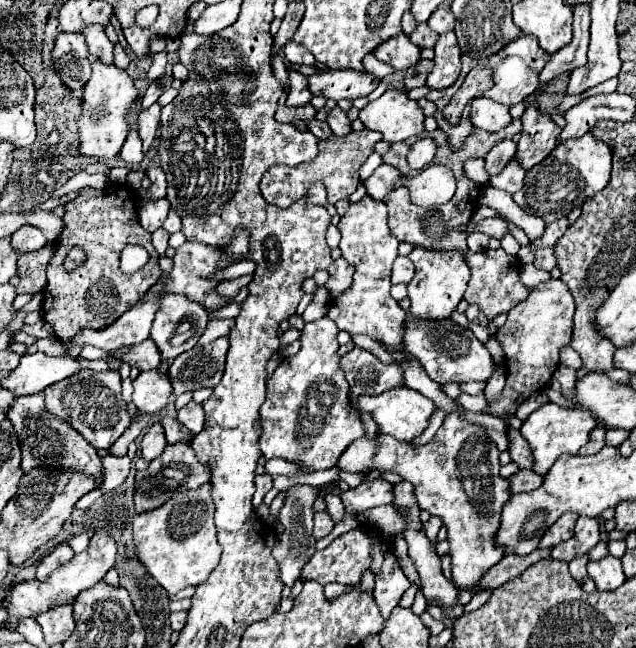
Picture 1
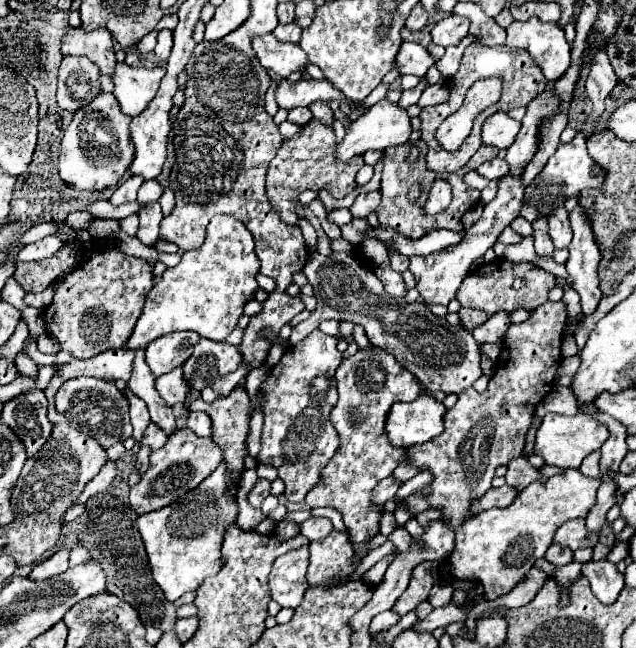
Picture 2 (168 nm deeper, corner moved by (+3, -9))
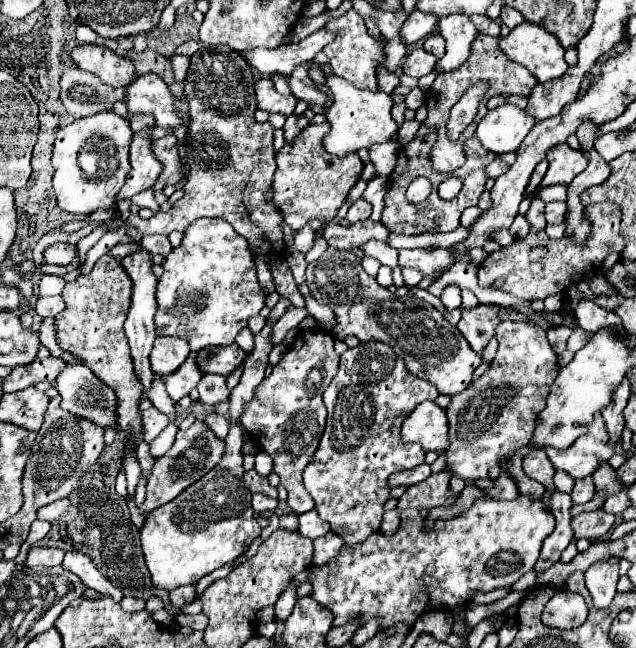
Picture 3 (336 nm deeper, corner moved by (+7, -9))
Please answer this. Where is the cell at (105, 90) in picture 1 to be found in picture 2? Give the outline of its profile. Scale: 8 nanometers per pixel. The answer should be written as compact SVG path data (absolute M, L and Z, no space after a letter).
M104 91L98 93L98 97L86 107L78 109L60 143L60 179L80 191L102 191L116 185L134 157L134 143L130 141L130 121L132 117L126 117L120 111L116 97Z

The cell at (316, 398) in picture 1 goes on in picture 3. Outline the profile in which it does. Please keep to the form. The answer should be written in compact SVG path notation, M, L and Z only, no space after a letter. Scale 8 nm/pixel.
M326 329L300 331L282 361L254 389L252 401L244 405L240 415L248 435L274 459L274 471L280 477L280 485L288 491L288 505L298 515L314 509L314 501L302 485L302 471L312 461L324 431L326 407L322 403L322 393L336 375L338 361L334 337Z

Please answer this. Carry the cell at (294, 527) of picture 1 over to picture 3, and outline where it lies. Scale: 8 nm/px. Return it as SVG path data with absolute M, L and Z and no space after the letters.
M290 581L288 589L280 595L280 599L274 605L276 607L276 619L286 621L294 609L294 605L296 605L296 585L294 585L294 581Z

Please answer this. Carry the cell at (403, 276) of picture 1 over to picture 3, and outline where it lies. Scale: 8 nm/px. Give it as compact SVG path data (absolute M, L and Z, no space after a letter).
M368 241L366 245L362 245L362 251L368 255L368 257L374 257L378 259L382 265L394 269L398 265L398 251L392 249L386 241Z

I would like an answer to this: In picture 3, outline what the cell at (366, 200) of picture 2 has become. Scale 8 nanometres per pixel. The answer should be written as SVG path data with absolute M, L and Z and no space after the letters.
M358 199L358 201L350 207L346 219L348 219L350 223L358 223L358 221L366 221L366 219L370 217L370 213L372 213L372 205L370 205L368 201L364 201L364 199Z

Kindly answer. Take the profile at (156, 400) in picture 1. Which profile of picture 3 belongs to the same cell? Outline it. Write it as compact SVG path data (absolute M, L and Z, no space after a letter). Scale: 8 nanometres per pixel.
M190 353L186 363L182 363L178 371L174 371L170 375L164 375L162 379L166 383L166 391L172 397L172 401L178 401L180 397L188 395L198 385L202 375L204 373L196 365L196 353Z

